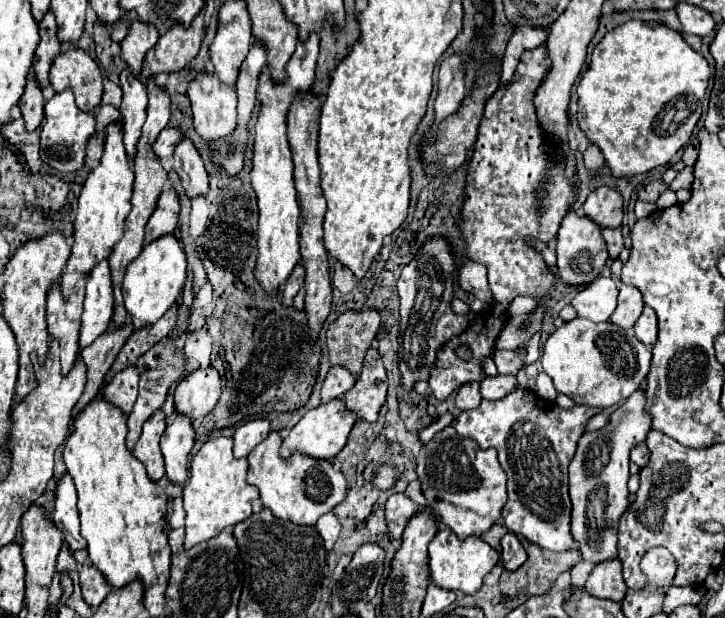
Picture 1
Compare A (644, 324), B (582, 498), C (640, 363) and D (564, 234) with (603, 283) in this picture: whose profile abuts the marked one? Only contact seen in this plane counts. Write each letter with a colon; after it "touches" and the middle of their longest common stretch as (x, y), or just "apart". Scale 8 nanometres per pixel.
A: apart
B: apart
C: touches (591, 320)
D: touches (593, 280)

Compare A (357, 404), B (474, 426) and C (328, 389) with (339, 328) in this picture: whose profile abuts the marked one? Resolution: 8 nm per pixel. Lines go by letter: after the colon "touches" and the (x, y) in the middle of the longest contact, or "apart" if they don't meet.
A: touches (363, 360)
B: apart
C: touches (346, 369)

